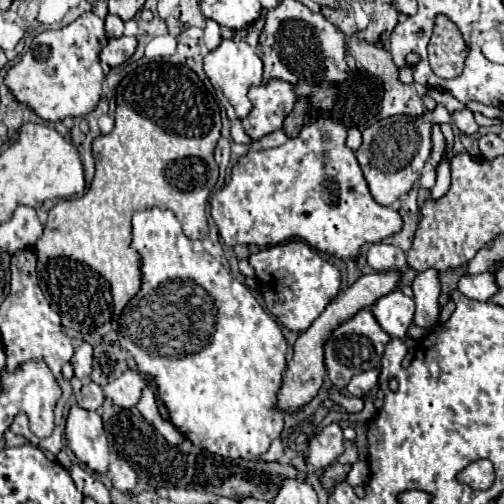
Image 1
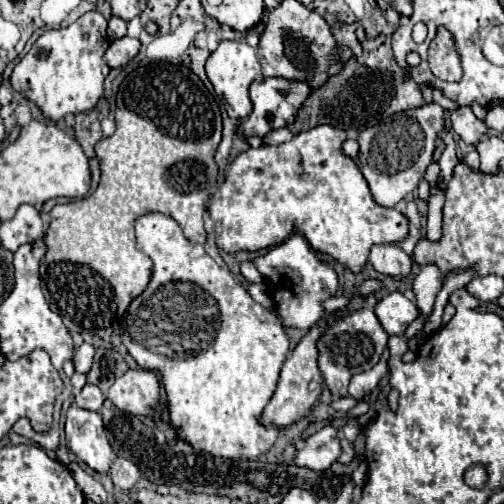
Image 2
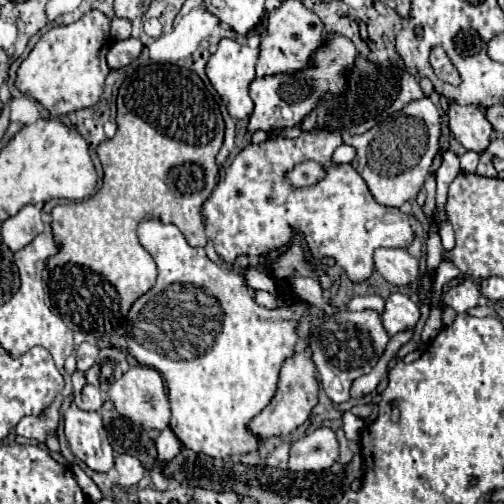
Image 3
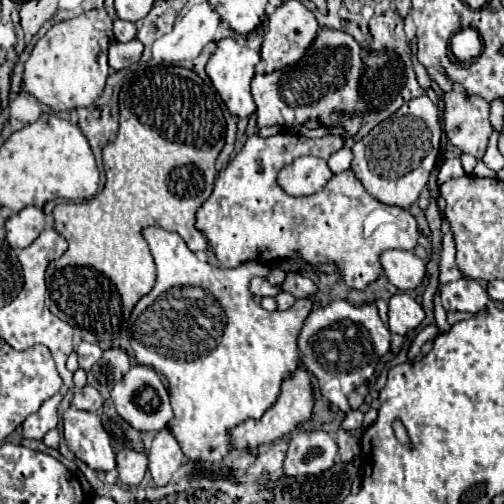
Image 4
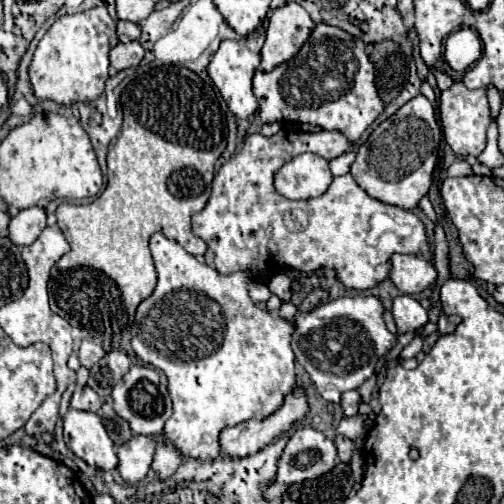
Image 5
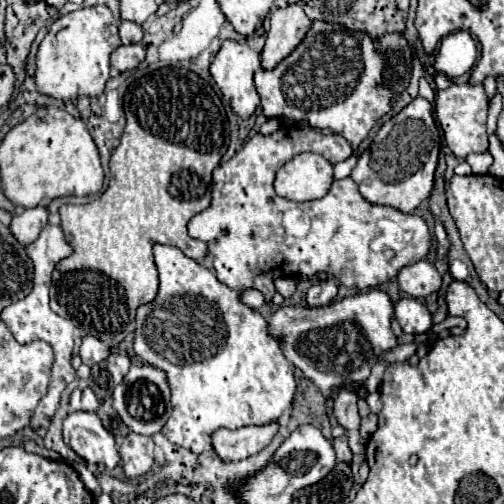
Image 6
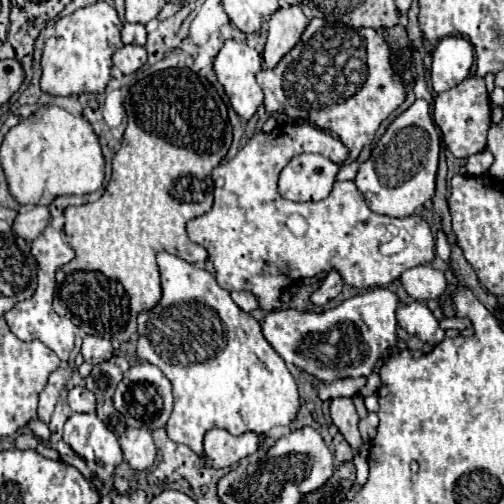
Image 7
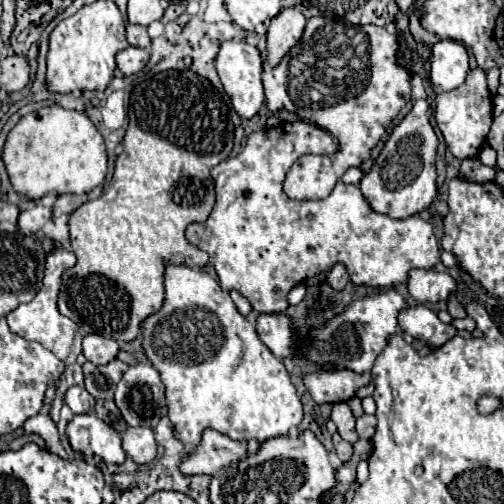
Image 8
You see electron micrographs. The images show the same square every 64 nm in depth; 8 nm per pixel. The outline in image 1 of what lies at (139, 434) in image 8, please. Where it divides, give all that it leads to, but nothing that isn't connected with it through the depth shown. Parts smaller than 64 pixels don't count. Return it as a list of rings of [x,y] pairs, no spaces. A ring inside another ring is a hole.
[[[114,460],[108,472],[110,472],[110,482],[116,490],[130,492],[136,486],[136,472],[124,460]]]

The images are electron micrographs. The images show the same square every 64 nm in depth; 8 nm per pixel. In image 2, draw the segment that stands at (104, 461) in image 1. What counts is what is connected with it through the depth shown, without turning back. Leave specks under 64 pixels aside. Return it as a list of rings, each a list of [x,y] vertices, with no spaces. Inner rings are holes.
[[[70,406],[66,414],[68,448],[94,472],[106,474],[112,464],[112,448],[108,444],[100,412]]]

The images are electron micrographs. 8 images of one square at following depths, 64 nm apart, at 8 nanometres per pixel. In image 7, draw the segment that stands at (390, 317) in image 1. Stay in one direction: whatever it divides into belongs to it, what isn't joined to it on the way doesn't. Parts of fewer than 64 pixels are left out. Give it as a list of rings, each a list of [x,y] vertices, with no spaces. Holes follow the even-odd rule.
[[[422,302],[402,304],[396,310],[396,318],[400,328],[404,328],[412,336],[418,336],[422,342],[428,342],[430,346],[436,346],[444,338],[444,330],[440,328],[438,320]]]

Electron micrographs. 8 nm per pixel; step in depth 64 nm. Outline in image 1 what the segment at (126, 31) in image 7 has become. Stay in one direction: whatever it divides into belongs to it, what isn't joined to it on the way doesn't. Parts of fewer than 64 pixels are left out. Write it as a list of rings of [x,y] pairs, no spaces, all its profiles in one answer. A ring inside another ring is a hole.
[[[108,14],[106,20],[104,20],[104,24],[106,24],[106,36],[108,36],[108,38],[120,38],[120,36],[122,36],[122,32],[124,32],[124,22],[122,22],[118,16]]]

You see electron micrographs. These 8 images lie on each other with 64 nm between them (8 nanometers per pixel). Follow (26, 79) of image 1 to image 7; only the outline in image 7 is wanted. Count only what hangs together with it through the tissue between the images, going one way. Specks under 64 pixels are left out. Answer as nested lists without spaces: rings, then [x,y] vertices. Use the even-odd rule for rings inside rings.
[[[96,2],[86,8],[78,8],[70,16],[58,18],[54,34],[44,42],[42,52],[42,76],[40,88],[52,96],[72,96],[82,92],[104,92],[110,80],[112,54],[122,48],[120,40],[122,22],[110,4]]]

